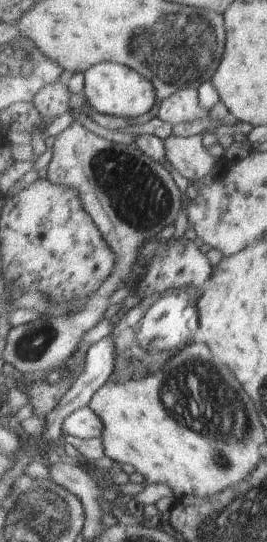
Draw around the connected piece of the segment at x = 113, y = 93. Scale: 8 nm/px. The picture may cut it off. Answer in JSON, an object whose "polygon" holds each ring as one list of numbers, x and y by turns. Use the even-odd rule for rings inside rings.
{"polygon":[[102,61,84,73,84,95,102,114,123,119,138,118,148,114,156,104,156,88,145,76,152,78,152,70,135,71,122,63]]}

